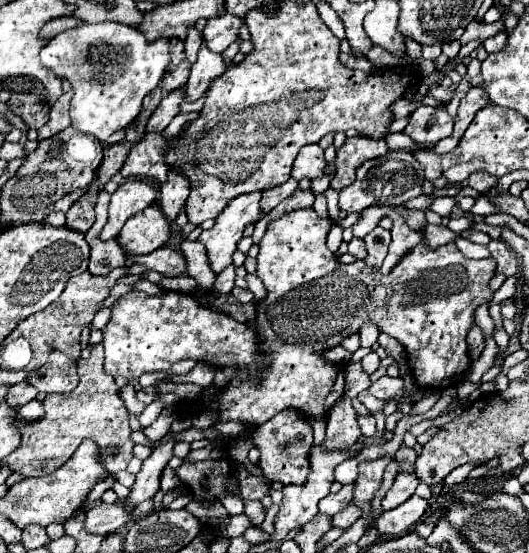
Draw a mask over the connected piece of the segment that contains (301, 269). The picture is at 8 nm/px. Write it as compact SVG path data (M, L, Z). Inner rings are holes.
M297 209L269 223L257 255L257 275L267 289L267 297L255 301L257 313L251 323L239 323L225 313L213 311L201 303L199 297L171 289L163 289L157 295L129 291L127 295L119 297L119 301L111 307L111 319L103 329L105 371L109 371L113 377L121 375L127 379L137 379L139 375L153 371L169 373L171 365L181 359L205 361L213 367L233 367L233 381L229 381L223 389L205 389L199 401L187 407L193 413L213 413L217 417L215 425L239 421L255 427L283 409L297 409L311 425L317 419L327 421L327 413L331 411L333 403L345 395L345 367L339 363L329 363L323 359L323 353L341 345L345 337L359 333L365 323L375 321L381 333L395 337L407 349L407 361L419 387L444 390L449 385L461 383L469 367L465 337L475 321L475 307L489 301L485 277L493 277L495 261L467 259L455 247L455 243L431 249L423 239L401 257L389 275L383 275L379 267L371 267L367 261L355 261L351 265L335 261L333 253L325 245L329 227L329 217L319 217L313 209ZM241 365L249 369L247 375L243 375Z

